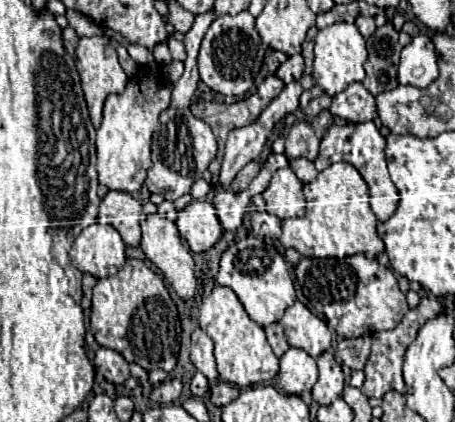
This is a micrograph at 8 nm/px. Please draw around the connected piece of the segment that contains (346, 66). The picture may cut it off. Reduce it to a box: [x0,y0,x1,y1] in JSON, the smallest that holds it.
[312,22,368,96]

